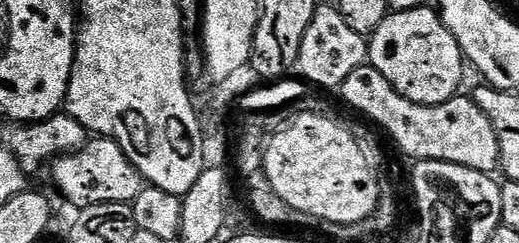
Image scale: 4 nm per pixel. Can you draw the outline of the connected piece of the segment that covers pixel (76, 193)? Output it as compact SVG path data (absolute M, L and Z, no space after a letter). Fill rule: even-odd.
M95 136L82 150L63 154L50 163L49 171L55 177L55 186L75 205L86 208L97 204L134 202L143 191L145 181L137 168L127 159L125 152L111 138Z

